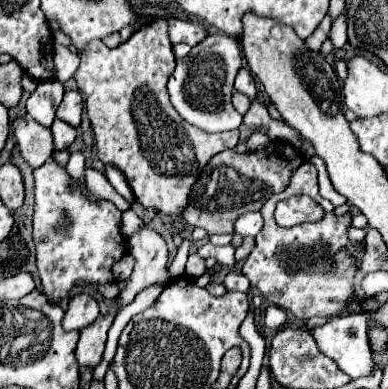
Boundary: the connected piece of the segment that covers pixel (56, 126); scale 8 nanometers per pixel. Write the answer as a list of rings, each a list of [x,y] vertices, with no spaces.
[[[54,119],[52,133],[54,133],[54,145],[56,145],[58,151],[68,149],[74,143],[74,139],[76,139],[76,129],[72,125],[60,121],[60,119]]]

